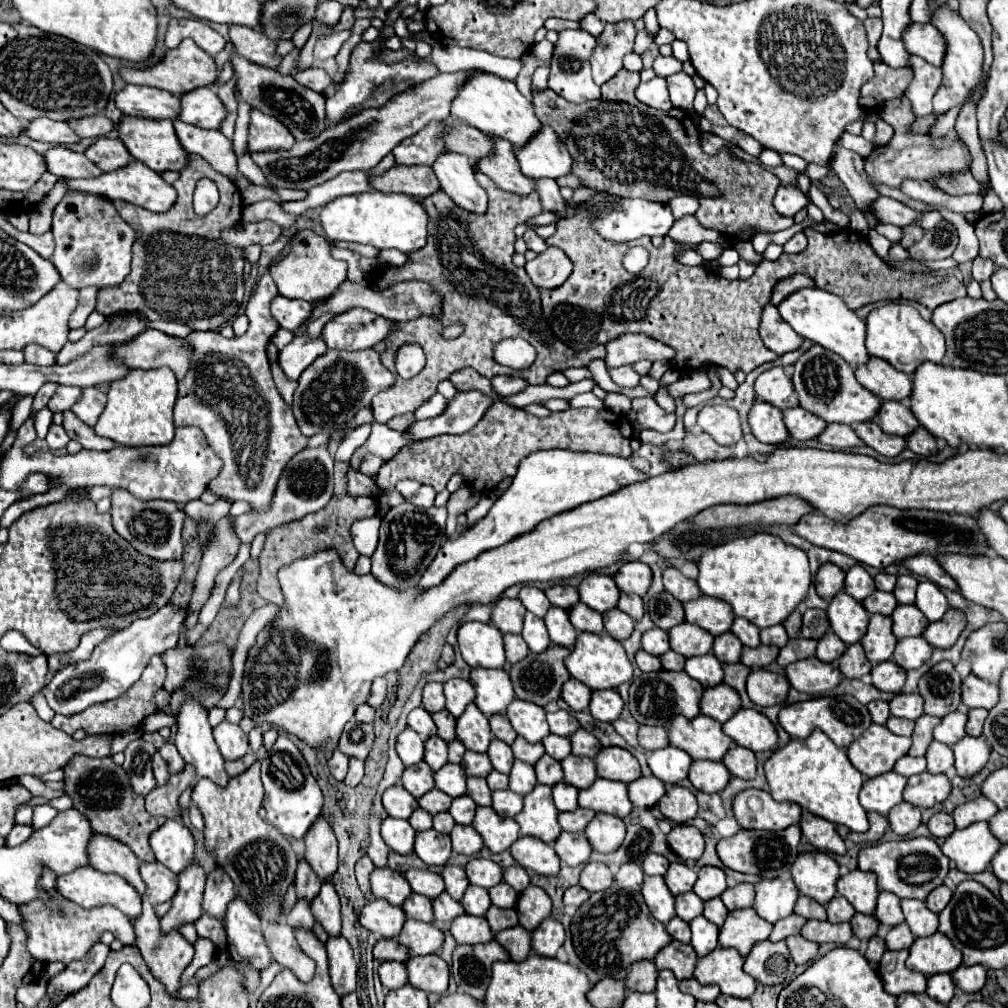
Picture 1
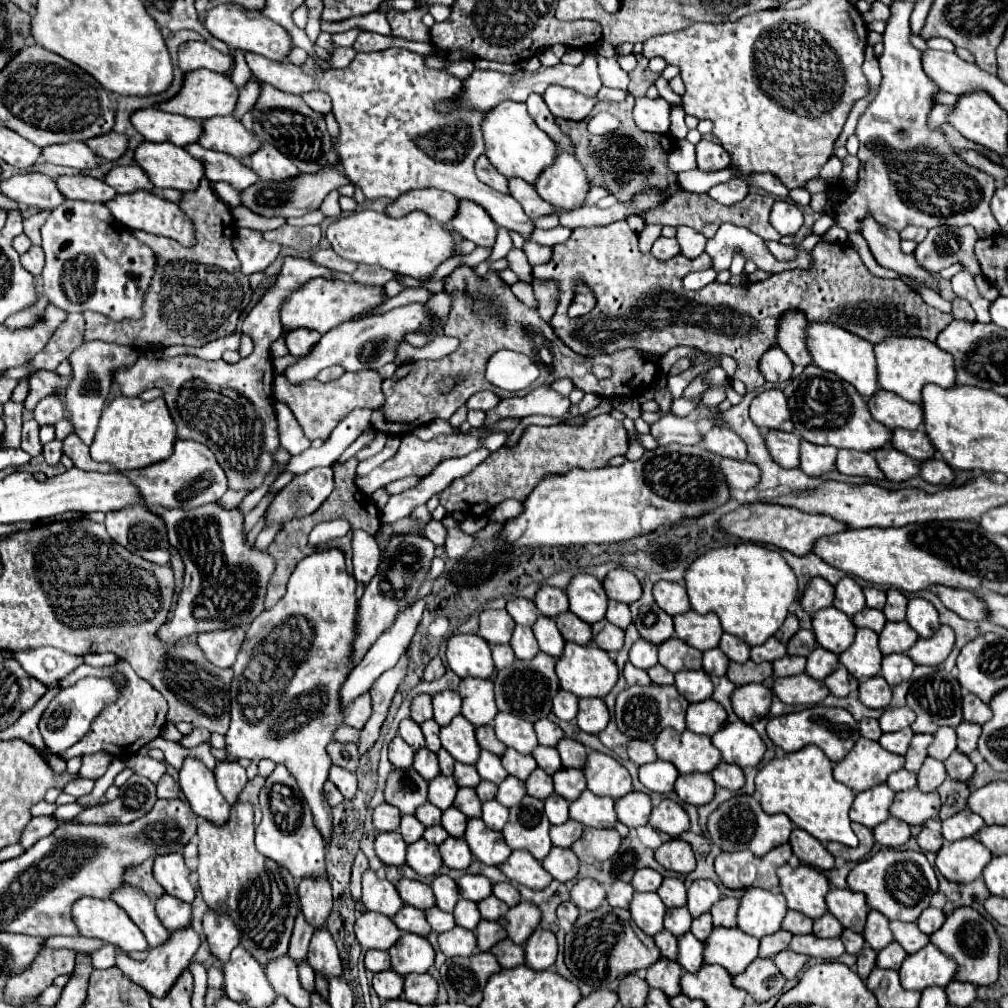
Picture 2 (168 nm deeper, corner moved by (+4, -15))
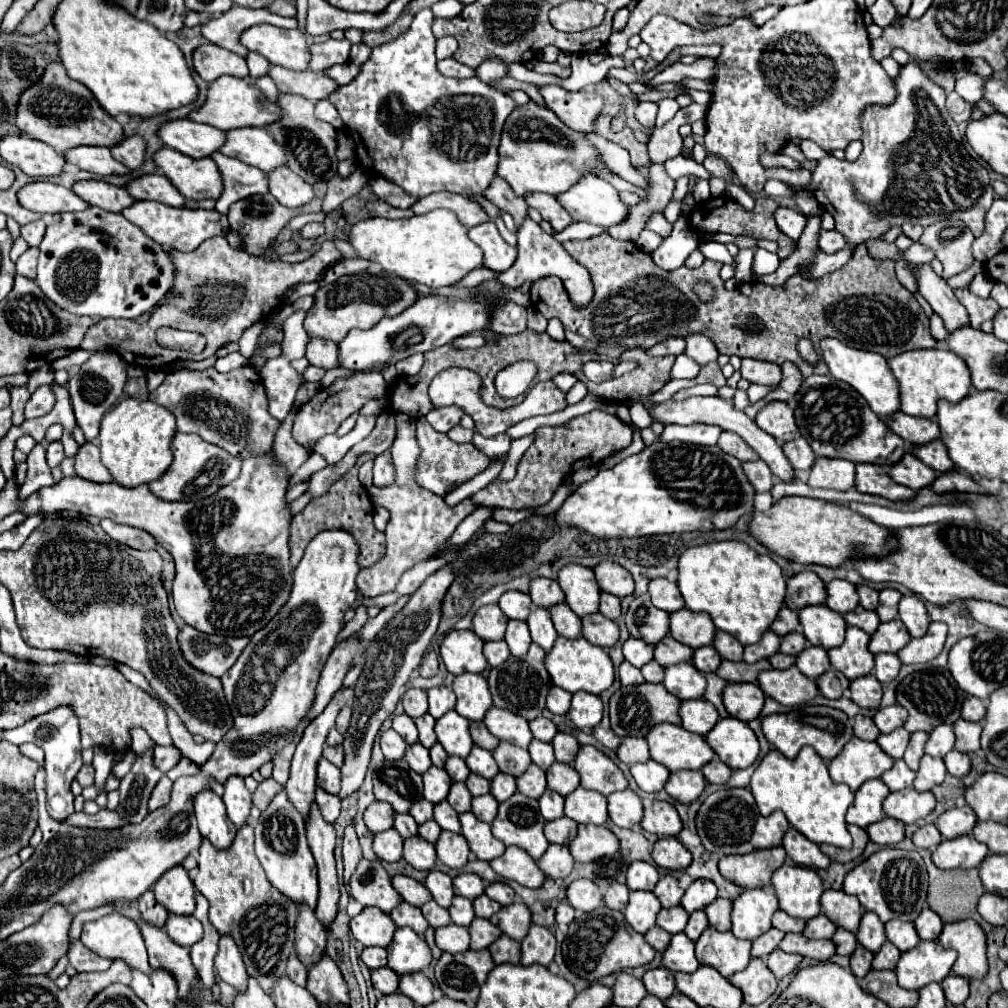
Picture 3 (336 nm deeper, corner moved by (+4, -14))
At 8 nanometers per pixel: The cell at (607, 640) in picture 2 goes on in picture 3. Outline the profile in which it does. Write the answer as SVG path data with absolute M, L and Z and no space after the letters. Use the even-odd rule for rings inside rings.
M599 612L585 616L581 622L583 622L583 630L581 630L583 638L595 646L609 648L619 640L619 626L613 620L603 618L603 614Z

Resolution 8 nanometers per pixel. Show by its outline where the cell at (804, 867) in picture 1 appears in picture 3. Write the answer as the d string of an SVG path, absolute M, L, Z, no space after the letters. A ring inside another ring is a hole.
M781 866L775 870L771 884L779 898L779 910L795 916L795 918L815 918L819 908L819 898L823 894L821 878L801 866Z

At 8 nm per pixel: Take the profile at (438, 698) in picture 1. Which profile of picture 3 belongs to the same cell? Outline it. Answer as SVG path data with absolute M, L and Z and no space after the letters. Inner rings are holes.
M409 688L403 698L401 704L405 708L405 714L411 718L419 718L427 712L427 692L419 690L419 688Z

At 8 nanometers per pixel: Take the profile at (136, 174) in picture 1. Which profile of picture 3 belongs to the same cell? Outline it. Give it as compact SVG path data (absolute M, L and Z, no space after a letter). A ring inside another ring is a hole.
M135 202L129 210L121 212L129 222L137 224L147 236L151 236L155 242L163 244L163 248L179 250L179 252L193 252L201 242L213 236L227 236L229 224L223 214L217 210L189 210L189 208L169 208L161 202Z

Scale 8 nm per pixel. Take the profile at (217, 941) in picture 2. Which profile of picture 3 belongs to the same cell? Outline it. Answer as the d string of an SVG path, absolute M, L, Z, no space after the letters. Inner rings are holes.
M221 936L219 952L215 956L215 972L219 974L219 978L223 982L231 984L237 992L247 990L249 974L245 970L245 964L241 960L241 954L239 954L235 942L231 942L231 936Z

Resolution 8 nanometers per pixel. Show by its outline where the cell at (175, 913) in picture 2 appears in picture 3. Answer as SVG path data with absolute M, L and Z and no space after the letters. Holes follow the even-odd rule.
M169 914L167 924L165 924L165 932L169 934L169 938L185 948L191 948L195 942L199 942L203 938L203 926L195 916L175 916Z

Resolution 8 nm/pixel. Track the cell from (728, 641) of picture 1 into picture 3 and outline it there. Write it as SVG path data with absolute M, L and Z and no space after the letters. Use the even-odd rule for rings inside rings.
M703 646L693 652L693 666L699 672L715 672L719 668L719 662L721 658L713 646Z

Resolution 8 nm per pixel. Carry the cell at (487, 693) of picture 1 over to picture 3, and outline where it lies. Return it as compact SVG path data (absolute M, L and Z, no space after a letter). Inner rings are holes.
M459 674L453 680L453 692L457 694L457 714L467 720L481 720L491 708L491 692L487 680L481 674Z

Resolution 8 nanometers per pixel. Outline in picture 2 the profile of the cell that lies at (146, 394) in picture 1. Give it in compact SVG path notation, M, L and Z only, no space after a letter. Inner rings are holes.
M115 397L101 415L99 429L91 443L91 457L95 461L107 461L119 471L141 469L165 461L173 453L175 439L175 423L163 397L153 401L143 401L139 397Z

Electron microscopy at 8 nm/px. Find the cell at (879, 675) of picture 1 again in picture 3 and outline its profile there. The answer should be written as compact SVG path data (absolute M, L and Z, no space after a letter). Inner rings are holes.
M873 674L851 680L849 692L851 692L851 700L861 708L879 708L881 694L883 694L881 684Z

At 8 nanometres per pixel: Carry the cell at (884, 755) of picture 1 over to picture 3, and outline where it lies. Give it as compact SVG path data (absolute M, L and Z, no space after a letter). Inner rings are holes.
M851 738L839 756L829 762L829 774L833 782L843 782L855 792L863 782L879 778L893 762L895 760L887 756L877 742Z

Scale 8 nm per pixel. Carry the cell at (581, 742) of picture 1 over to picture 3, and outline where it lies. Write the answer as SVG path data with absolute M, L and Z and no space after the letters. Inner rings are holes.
M557 732L551 742L553 742L553 748L555 748L557 762L571 764L575 760L575 756L579 752L579 742L577 742L575 736L565 734L565 732Z

